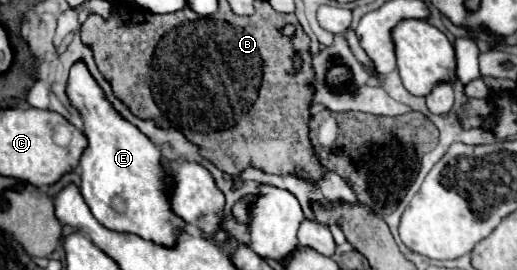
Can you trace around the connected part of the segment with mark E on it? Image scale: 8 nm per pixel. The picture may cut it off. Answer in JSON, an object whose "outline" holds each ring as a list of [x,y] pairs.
{"outline":[[[83,62],[71,68],[67,92],[71,104],[81,112],[89,140],[81,156],[81,194],[93,216],[109,230],[137,234],[159,246],[175,246],[187,222],[167,202],[167,182],[163,182],[163,166],[159,166],[163,154],[159,148],[115,112]]]}

